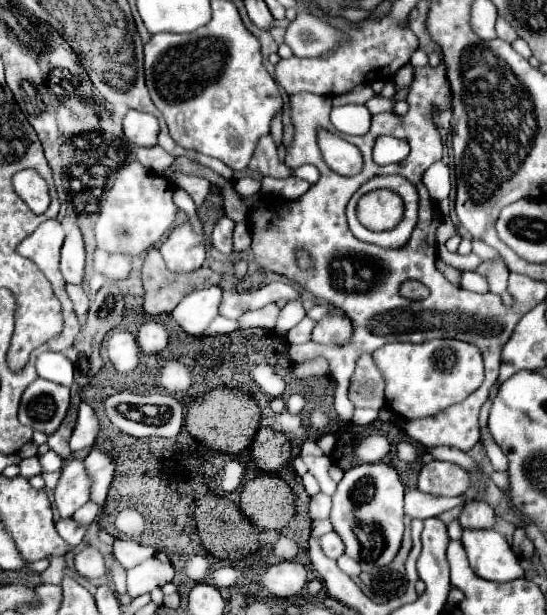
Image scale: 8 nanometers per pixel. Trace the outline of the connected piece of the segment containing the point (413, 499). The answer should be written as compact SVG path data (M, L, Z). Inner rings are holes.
M407 489L405 493L405 513L413 519L427 519L437 517L443 511L449 511L458 505L464 505L471 499L461 495L453 499L423 499L423 493L417 489Z

